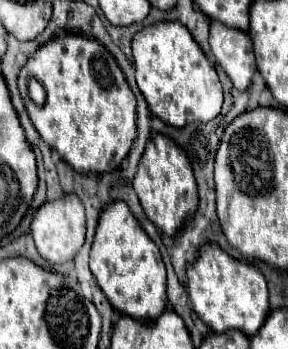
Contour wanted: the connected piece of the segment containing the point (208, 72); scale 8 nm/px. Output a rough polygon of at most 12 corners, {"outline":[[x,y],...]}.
{"outline":[[181,22],[133,36],[137,86],[181,128],[221,112],[219,76]]}

